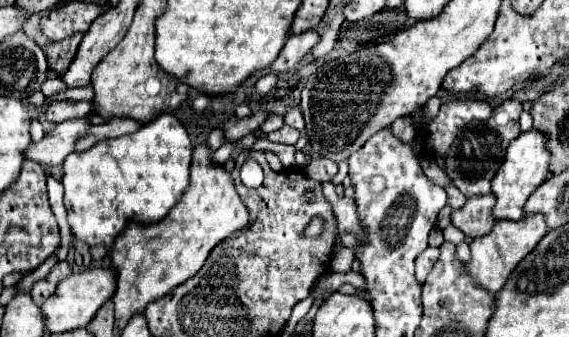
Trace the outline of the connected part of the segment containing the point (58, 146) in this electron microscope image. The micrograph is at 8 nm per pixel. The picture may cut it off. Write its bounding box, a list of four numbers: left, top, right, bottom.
[27,119,91,165]

